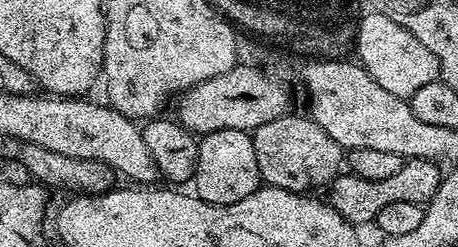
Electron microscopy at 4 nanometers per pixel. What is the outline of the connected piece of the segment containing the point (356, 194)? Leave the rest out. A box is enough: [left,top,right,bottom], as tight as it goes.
[330,159,442,226]

